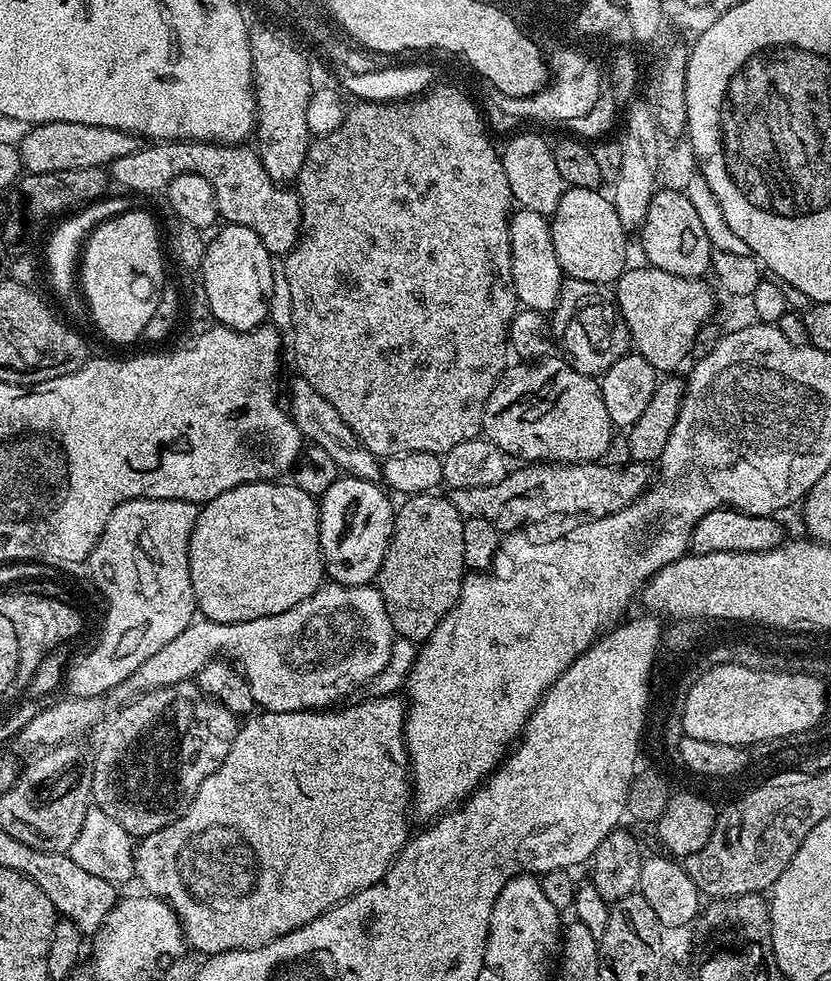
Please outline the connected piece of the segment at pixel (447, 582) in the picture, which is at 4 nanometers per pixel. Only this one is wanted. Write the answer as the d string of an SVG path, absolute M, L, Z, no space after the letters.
M422 492L419 496L407 497L403 501L405 504L395 509L392 537L382 558L380 573L374 581L375 587L382 594L382 602L386 602L386 614L390 614L393 633L413 642L423 642L430 638L434 626L438 626L438 622L456 605L466 575L462 554L462 526L465 517L461 516L447 495L440 495Z

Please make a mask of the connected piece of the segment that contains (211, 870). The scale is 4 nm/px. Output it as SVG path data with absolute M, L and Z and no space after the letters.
M396 694L367 699L361 704L352 704L349 708L341 707L339 710L261 711L259 714L249 715L240 724L238 734L234 738L234 746L230 746L230 754L226 754L222 766L218 766L218 770L210 774L210 778L206 778L202 786L198 786L198 794L194 794L192 805L185 810L183 816L154 834L139 837L134 848L135 879L144 883L145 893L165 900L171 906L184 927L185 941L191 947L193 944L198 951L204 952L205 957L217 956L230 950L261 948L274 942L274 938L290 934L290 930L306 926L306 922L318 918L328 908L366 890L366 886L374 886L374 882L382 879L388 867L395 862L398 853L408 843L408 812L410 816L414 793L410 779L408 747L404 745L406 704Z

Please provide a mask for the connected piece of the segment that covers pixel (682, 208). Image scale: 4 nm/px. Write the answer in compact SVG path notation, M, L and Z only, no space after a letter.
M672 186L656 191L650 202L650 210L646 210L644 224L638 229L640 248L651 267L670 274L700 278L705 275L704 271L707 273L711 269L714 245L699 210L692 205L690 197L680 192L683 191Z

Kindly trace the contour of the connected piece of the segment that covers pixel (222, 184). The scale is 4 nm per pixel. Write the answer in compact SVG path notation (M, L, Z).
M162 140L147 146L140 146L136 152L111 163L111 179L124 187L121 189L132 194L163 193L178 174L193 172L210 182L221 221L254 230L262 238L262 246L276 258L283 257L296 245L300 238L300 198L291 187L276 184L266 174L259 151L244 148L248 146L243 143L221 144L211 140Z

